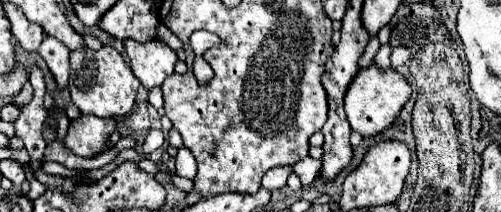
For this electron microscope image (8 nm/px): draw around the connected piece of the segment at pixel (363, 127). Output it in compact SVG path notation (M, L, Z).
M371 62L367 68L357 72L355 80L349 84L349 88L345 92L347 120L349 120L351 128L355 132L359 132L363 138L375 136L377 132L381 132L383 128L393 124L393 120L397 118L397 114L401 112L401 108L405 106L409 96L411 96L411 84L407 82L407 78L403 74L399 74L393 68L381 70L375 62Z

